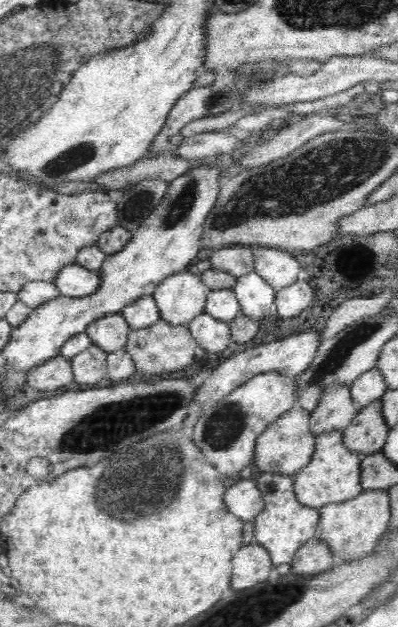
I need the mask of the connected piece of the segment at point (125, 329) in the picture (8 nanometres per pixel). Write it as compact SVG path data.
M110 314L89 324L84 331L95 345L111 353L126 346L131 327L120 314Z

